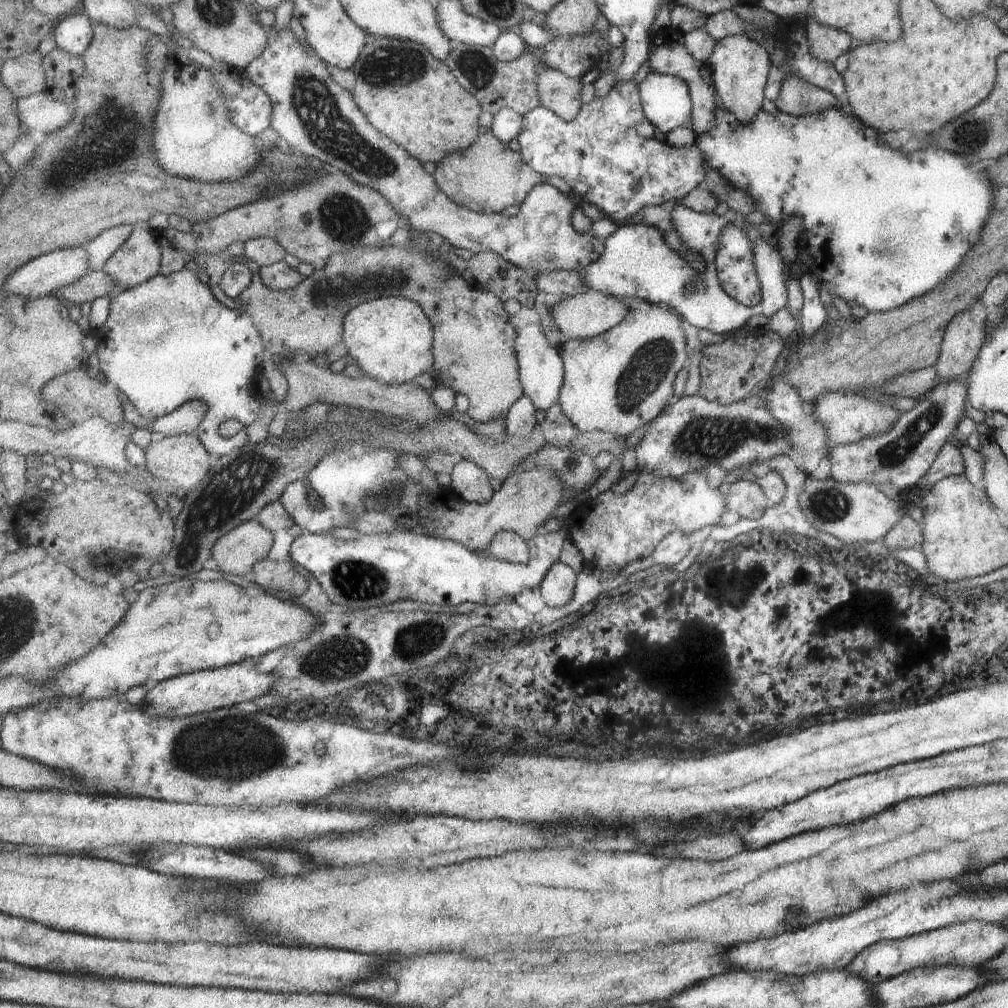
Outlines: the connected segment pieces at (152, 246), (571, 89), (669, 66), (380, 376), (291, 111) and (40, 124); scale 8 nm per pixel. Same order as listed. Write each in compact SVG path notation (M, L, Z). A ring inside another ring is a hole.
M136 223L129 240L107 260L104 271L113 276L113 280L123 291L139 286L160 274L162 249L164 242L145 224Z
M547 68L537 78L537 90L541 105L546 106L567 122L573 122L584 105L582 79L571 78L554 68Z
M673 28L665 29L652 35L652 44L649 52L649 73L675 75L687 84L692 98L693 130L699 134L709 132L713 126L713 108L718 104L717 94L713 88L710 69L706 62L693 58L685 46L685 34Z
M401 296L378 297L367 300L365 304L353 308L345 318L344 344L348 349L347 357L353 358L363 373L372 379L388 385L404 385L415 381L434 367L435 356L433 343L435 342L433 323L425 314L423 306L415 300Z
M269 30L269 44L265 52L256 58L246 68L246 73L253 82L257 83L273 101L272 126L277 130L286 148L297 150L306 158L314 159L318 164L330 164L344 172L363 186L369 186L385 195L387 202L411 222L413 230L417 232L437 233L449 241L454 248L465 248L474 255L484 252L495 252L505 260L527 270L529 274L543 274L556 270L569 270L583 273L585 268L597 262L605 252L604 240L599 240L589 229L585 234L579 234L571 224L571 212L576 208L571 200L572 194L563 194L559 188L551 184L539 184L529 192L528 197L520 206L516 215L501 213L483 213L473 211L470 207L457 204L438 185L434 175L428 174L421 162L404 147L393 142L392 138L377 130L369 122L365 113L357 106L353 93L345 90L329 72L329 64L318 54L307 50L301 40L292 30L277 32Z
M32 93L17 97L17 116L28 130L46 134L57 132L73 120L73 108L49 93Z

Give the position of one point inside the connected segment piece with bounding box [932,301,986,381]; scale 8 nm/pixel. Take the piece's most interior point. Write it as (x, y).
(961, 341)

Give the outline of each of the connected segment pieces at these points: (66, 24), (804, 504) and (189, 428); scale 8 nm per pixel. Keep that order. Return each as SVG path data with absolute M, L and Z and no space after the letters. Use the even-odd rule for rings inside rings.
M86 14L66 15L54 28L54 39L57 49L82 56L91 46L95 36L95 22Z
M805 478L803 492L797 498L799 510L813 528L835 536L841 542L873 542L897 524L905 514L900 502L883 495L876 485L841 484L829 479Z
M189 402L181 408L177 408L173 414L154 420L153 430L163 434L164 437L191 434L193 430L197 430L203 424L207 410L209 408L203 402Z

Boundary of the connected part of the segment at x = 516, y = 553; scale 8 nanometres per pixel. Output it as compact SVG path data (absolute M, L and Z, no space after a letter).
M500 532L490 546L489 554L497 560L513 564L529 564L527 540L517 532Z

